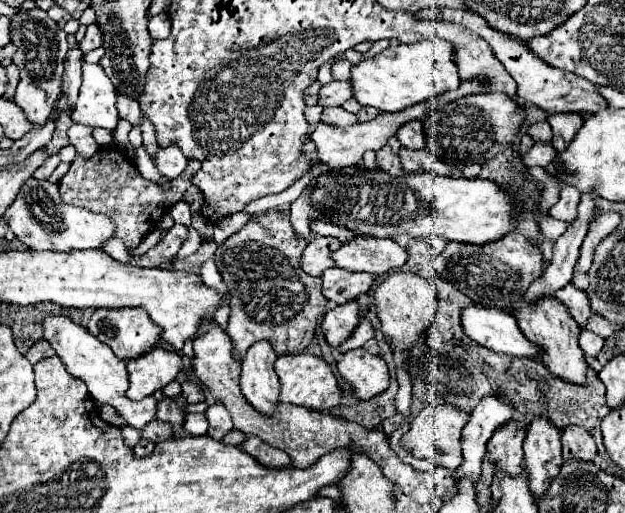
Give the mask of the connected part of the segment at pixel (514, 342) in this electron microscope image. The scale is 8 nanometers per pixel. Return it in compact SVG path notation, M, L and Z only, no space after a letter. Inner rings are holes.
M464 308L462 328L464 334L474 342L494 352L528 358L536 358L538 354L542 354L542 346L534 346L534 342L526 340L516 318L496 308Z

